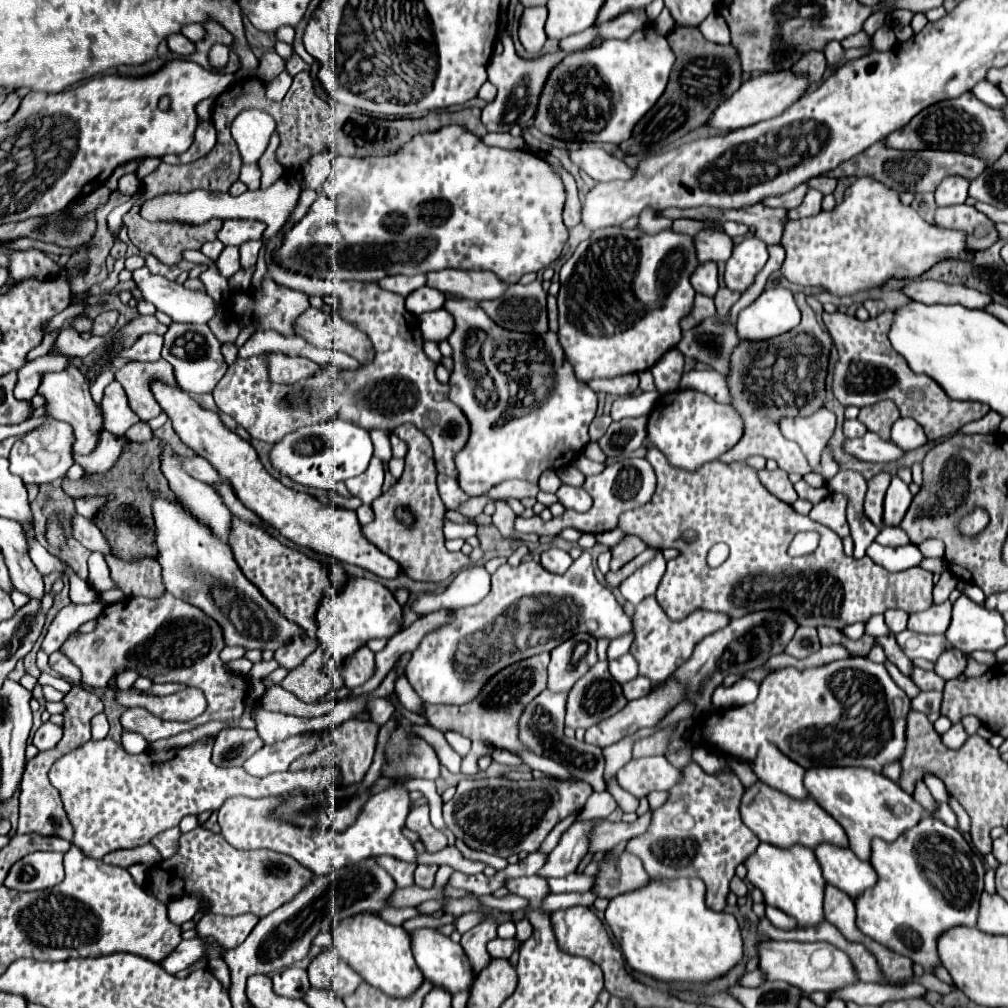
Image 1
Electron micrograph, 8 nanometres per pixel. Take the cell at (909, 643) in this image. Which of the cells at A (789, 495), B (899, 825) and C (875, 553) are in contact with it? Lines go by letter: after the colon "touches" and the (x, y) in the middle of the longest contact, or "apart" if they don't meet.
A: apart
B: apart
C: apart

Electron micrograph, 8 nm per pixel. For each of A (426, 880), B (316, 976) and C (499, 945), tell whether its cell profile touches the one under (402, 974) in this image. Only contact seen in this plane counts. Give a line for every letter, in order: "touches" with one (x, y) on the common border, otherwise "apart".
A: apart
B: touches (348, 964)
C: apart

